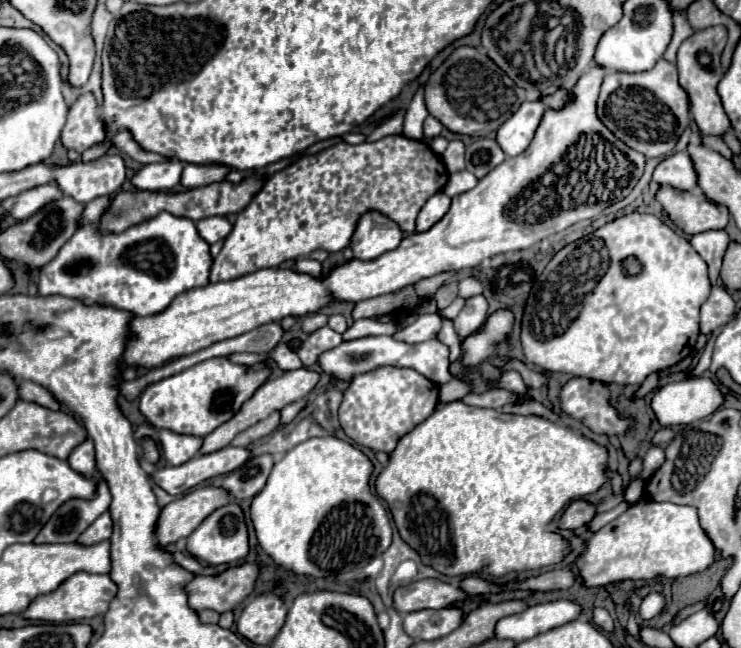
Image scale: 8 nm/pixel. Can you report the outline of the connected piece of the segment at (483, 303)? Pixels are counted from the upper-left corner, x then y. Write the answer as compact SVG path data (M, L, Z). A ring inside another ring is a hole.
M474 296L466 300L466 306L456 316L456 334L466 338L468 334L476 332L488 316L488 300L484 296Z

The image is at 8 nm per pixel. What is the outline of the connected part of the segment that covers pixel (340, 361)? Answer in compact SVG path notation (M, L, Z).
M366 336L366 338L358 338L358 340L348 340L342 342L336 348L330 348L326 352L322 352L318 356L318 366L322 374L330 374L336 380L348 382L358 374L366 374L372 372L374 368L382 368L382 366L396 366L396 368L414 368L416 372L420 372L422 376L426 376L430 382L434 384L444 384L450 380L450 360L448 360L448 348L438 340L426 340L420 344L406 344L406 342L398 342L390 336Z

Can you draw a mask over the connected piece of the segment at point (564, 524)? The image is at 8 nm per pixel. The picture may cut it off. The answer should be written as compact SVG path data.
M572 500L558 520L560 530L578 530L596 516L596 504L588 500Z

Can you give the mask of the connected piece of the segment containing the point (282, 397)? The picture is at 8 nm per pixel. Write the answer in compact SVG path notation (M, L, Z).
M306 368L292 370L292 372L278 372L275 378L268 379L266 384L262 384L262 388L258 388L258 392L256 392L256 394L254 394L254 396L252 396L252 398L250 398L250 400L248 400L248 402L236 412L234 418L230 418L226 424L218 426L214 432L210 432L208 436L204 436L202 448L200 448L198 452L200 452L200 454L210 454L210 452L216 452L216 450L226 448L238 432L246 430L248 426L252 426L252 424L256 424L256 422L260 422L260 420L264 420L266 416L270 416L270 412L282 410L284 406L288 406L288 404L292 404L292 402L304 398L304 396L316 386L318 378L320 378L318 372L314 372L314 370L306 370Z

